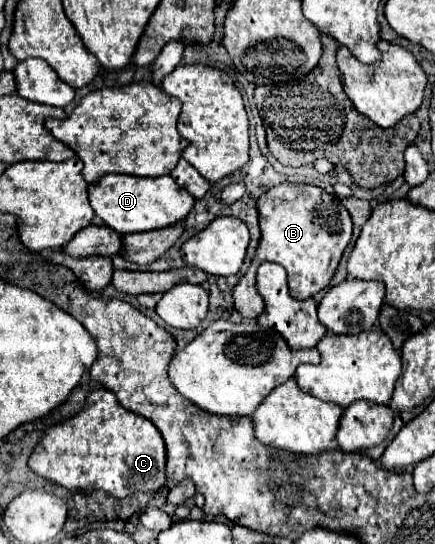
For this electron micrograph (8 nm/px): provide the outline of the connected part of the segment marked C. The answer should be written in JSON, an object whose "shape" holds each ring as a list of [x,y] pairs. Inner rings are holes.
{"shape":[[[96,389],[86,397],[86,405],[70,419],[50,427],[40,439],[28,461],[30,469],[70,491],[106,491],[116,499],[124,499],[136,491],[156,491],[166,483],[166,449],[160,431],[146,417],[124,409],[116,395],[108,389]]]}

